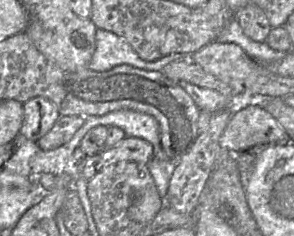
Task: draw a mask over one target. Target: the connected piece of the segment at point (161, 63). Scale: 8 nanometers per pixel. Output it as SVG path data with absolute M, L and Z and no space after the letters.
M96 28L95 40L96 40L95 51L92 55L92 58L89 62L88 67L97 72L108 71L113 67L121 64L128 64L133 67L140 68L143 70L148 70L148 71L161 71L166 64L174 60L181 60L186 55L190 55L190 54L184 54L184 53L172 53L172 54L163 56L157 60L145 61L139 57L139 55L135 52L132 46L123 37L118 36L113 32L110 32L101 28Z

